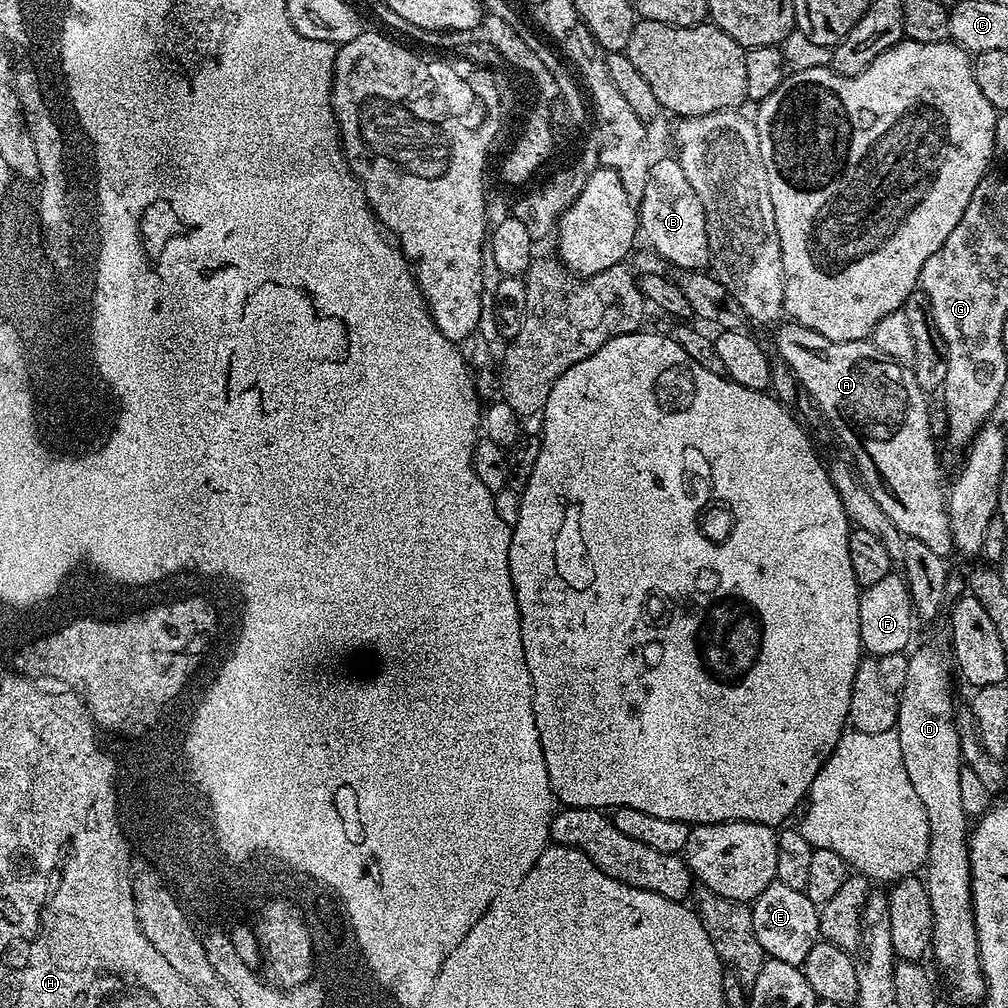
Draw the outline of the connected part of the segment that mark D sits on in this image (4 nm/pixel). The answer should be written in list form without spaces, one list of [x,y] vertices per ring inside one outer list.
[[[928,644],[908,656],[906,686],[898,694],[896,705],[898,718],[895,734],[902,746],[902,762],[906,766],[906,774],[910,774],[910,786],[918,790],[918,798],[922,798],[922,806],[926,810],[930,826],[930,850],[926,865],[926,885],[930,908],[934,914],[930,956],[931,959],[936,959],[945,982],[952,987],[953,998],[960,1004],[979,1005],[985,999],[986,987],[984,971],[980,968],[980,938],[976,933],[976,911],[972,908],[972,863],[968,861],[970,820],[968,824],[968,816],[964,813],[964,788],[960,785],[962,761],[960,731],[956,725],[958,707],[956,708],[956,700],[952,697],[953,669],[950,667],[949,653],[945,649],[944,652],[936,644]]]

